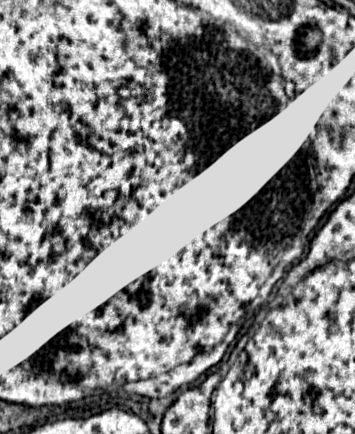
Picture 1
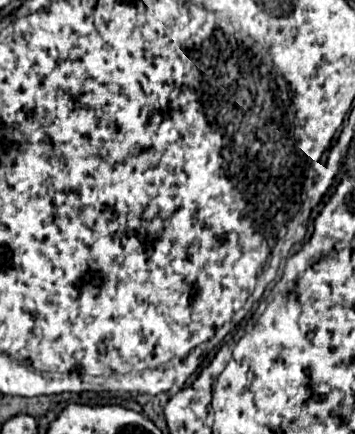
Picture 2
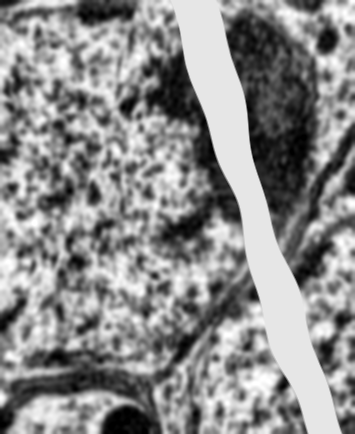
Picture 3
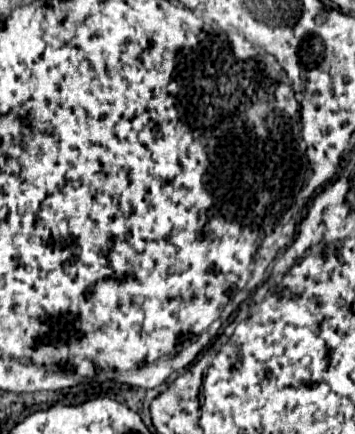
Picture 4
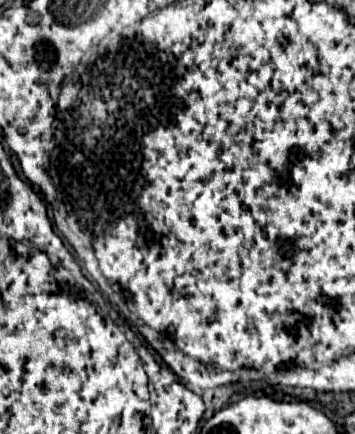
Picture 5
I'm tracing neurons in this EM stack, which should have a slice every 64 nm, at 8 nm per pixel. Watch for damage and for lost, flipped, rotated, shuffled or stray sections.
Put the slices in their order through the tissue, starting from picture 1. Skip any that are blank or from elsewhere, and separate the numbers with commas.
1, 4, 5, 3, 2

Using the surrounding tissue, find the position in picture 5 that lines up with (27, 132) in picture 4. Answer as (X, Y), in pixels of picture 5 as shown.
(327, 132)

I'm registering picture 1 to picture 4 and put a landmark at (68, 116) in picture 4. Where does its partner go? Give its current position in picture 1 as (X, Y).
(56, 101)

